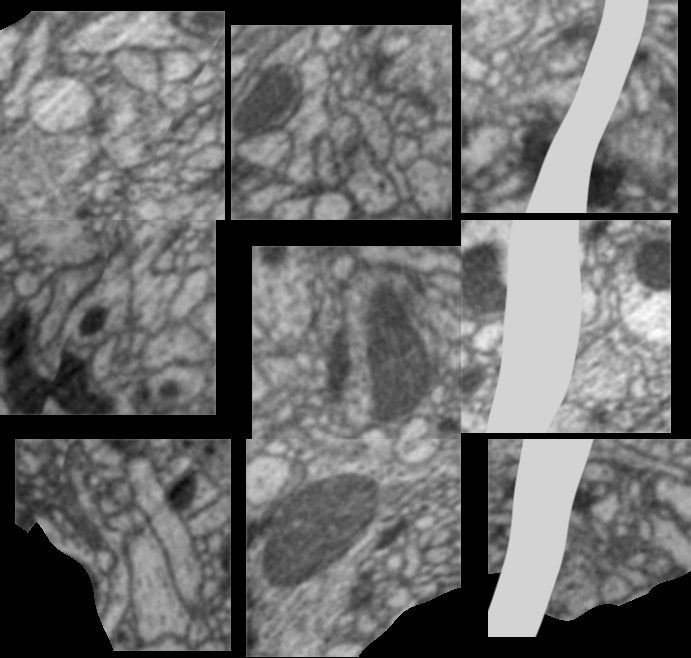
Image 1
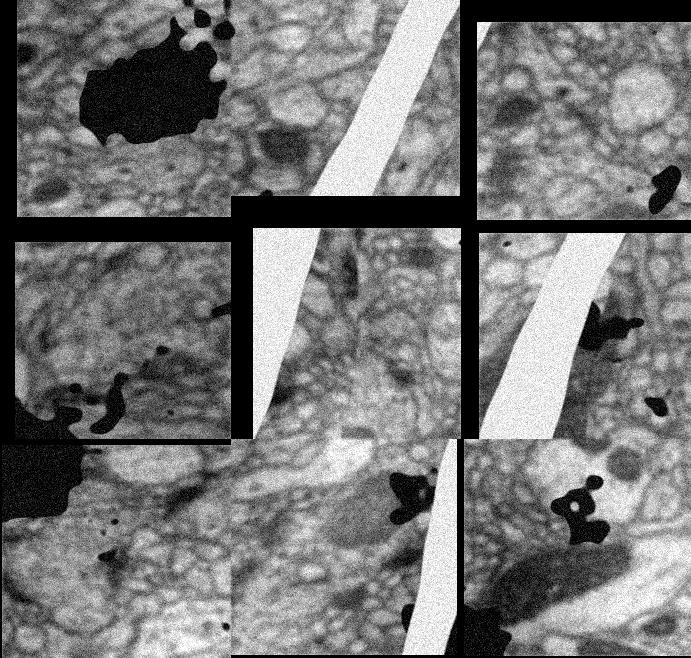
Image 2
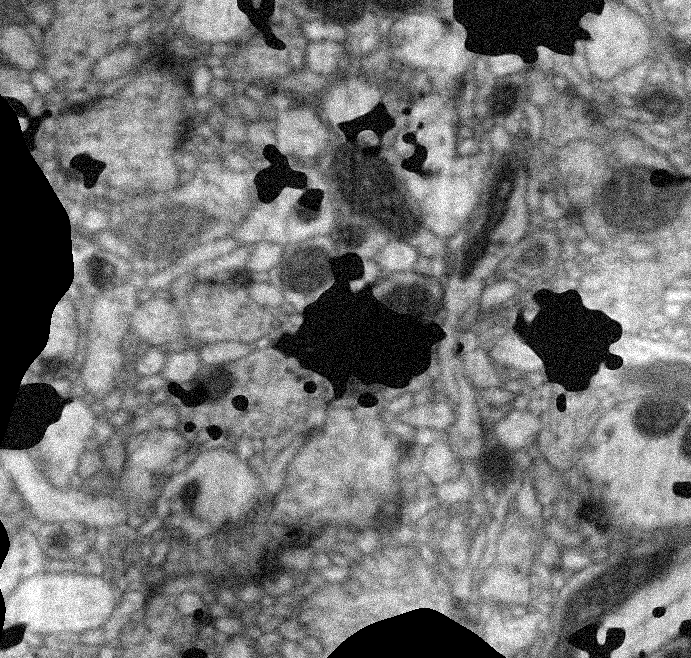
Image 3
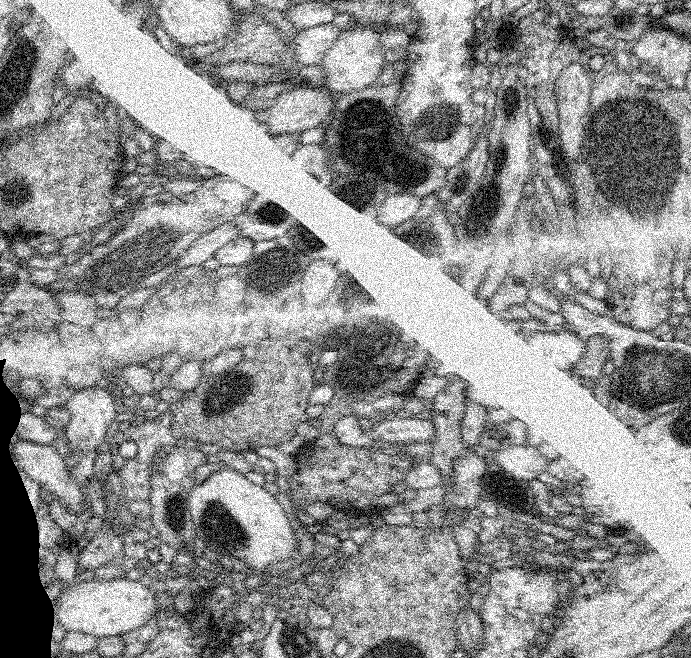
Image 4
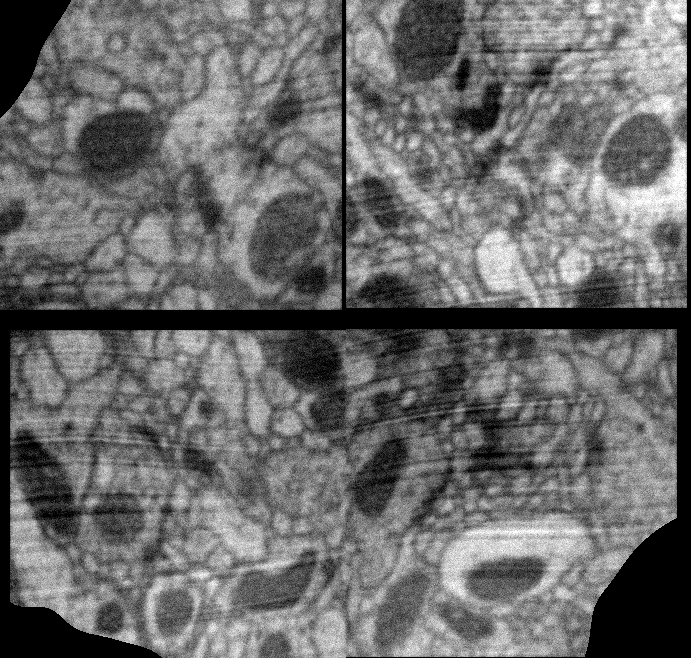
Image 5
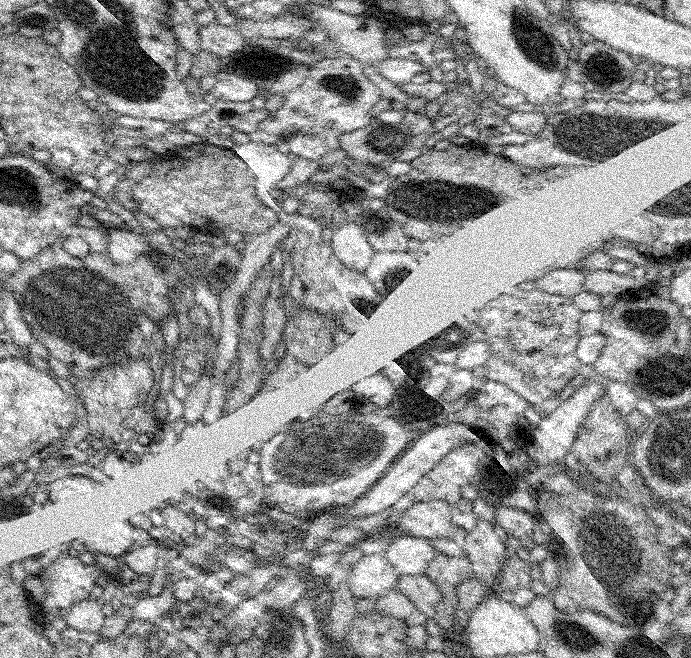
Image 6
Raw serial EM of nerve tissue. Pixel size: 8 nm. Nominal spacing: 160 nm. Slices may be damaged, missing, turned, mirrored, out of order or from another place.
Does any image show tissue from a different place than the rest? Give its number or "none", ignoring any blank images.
none

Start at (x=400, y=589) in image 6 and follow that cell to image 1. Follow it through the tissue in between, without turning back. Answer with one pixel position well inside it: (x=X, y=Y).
(x=139, y=125)

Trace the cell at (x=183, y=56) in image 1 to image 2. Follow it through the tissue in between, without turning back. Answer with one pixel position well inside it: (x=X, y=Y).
(x=314, y=13)

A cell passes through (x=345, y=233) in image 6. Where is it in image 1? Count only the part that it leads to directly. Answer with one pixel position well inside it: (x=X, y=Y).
(x=288, y=213)

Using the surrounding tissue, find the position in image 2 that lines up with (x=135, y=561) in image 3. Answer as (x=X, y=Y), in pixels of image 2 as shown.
(x=256, y=532)

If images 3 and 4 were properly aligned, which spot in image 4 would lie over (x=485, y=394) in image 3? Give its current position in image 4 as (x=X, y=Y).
(x=477, y=418)

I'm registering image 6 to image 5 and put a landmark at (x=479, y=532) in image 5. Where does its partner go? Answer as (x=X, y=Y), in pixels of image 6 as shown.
(x=519, y=103)

